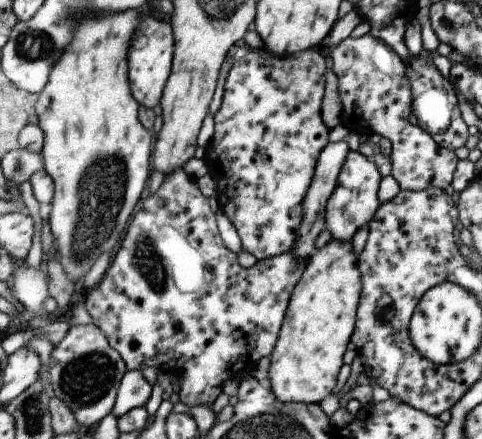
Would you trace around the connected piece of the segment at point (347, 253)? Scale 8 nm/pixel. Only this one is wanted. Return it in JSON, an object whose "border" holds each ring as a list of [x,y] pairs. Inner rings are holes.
{"border":[[[333,238],[309,256],[288,302],[278,341],[269,356],[271,390],[282,403],[320,403],[333,392],[344,364],[343,354],[354,334],[362,297],[358,258],[352,240]]]}

